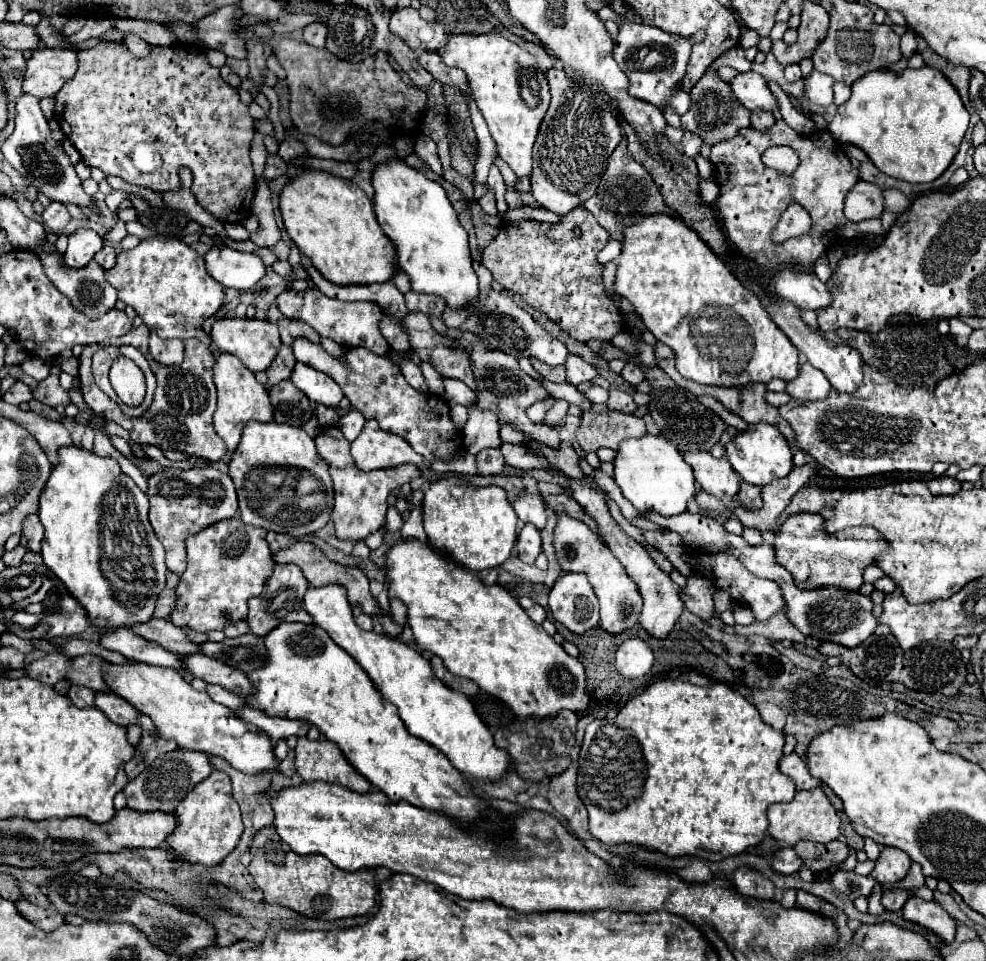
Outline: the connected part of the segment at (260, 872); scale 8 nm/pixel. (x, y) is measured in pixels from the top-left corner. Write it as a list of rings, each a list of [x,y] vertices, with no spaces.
[[[266,826],[254,834],[250,854],[252,862],[248,870],[254,878],[254,884],[264,892],[266,904],[278,904],[306,918],[316,918],[324,922],[364,916],[376,904],[374,870],[344,872],[318,854],[298,856],[292,850],[286,854],[286,844],[280,840],[274,826]]]

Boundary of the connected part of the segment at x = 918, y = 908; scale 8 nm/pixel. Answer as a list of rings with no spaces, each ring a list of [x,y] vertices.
[[[912,896],[902,908],[902,916],[908,922],[914,922],[930,932],[934,932],[942,942],[952,944],[956,934],[956,920],[934,900],[926,902],[922,898]]]

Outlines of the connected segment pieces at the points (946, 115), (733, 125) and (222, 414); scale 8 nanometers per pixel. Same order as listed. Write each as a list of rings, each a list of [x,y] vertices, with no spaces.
[[[924,66],[918,70],[906,68],[900,74],[876,70],[866,74],[866,78],[860,78],[852,86],[850,100],[838,106],[838,112],[834,120],[828,124],[828,130],[840,144],[850,142],[862,148],[868,154],[868,158],[874,162],[874,166],[886,176],[892,176],[910,184],[926,184],[926,182],[934,182],[950,166],[966,134],[968,120],[970,120],[970,114],[964,108],[954,86],[944,78],[942,72],[938,72],[936,68]]]
[[[710,70],[708,74],[704,74],[700,78],[700,82],[692,88],[690,96],[692,96],[692,108],[682,116],[682,128],[698,134],[710,146],[720,140],[734,138],[740,128],[750,126],[750,110],[746,110],[742,104],[738,104],[732,90],[728,88],[728,84],[724,80],[718,80],[716,70]]]
[[[220,352],[220,356],[214,362],[214,384],[218,388],[218,408],[214,414],[214,428],[218,436],[226,442],[228,450],[234,452],[238,446],[238,440],[242,436],[242,428],[246,422],[272,422],[272,406],[268,400],[268,390],[254,378],[242,362],[226,352]]]

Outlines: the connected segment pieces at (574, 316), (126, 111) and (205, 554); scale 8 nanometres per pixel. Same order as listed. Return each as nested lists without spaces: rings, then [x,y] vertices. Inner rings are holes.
[[[574,208],[556,226],[534,220],[504,224],[500,234],[488,248],[484,248],[482,264],[492,272],[500,286],[520,294],[532,308],[544,312],[578,342],[588,342],[592,338],[612,340],[622,332],[624,320],[604,292],[604,266],[596,260],[596,254],[608,244],[608,240],[608,232],[588,210]],[[574,226],[580,226],[582,230],[578,236],[574,234]]]
[[[102,42],[90,50],[80,50],[76,74],[58,90],[54,102],[54,118],[86,166],[100,168],[106,176],[120,176],[130,184],[156,192],[182,188],[178,166],[188,166],[192,170],[192,194],[204,210],[220,222],[240,222],[248,216],[256,188],[248,156],[254,120],[248,114],[248,106],[240,102],[238,92],[206,62],[198,46],[174,44],[154,48],[154,52],[144,58],[132,56],[124,42]]]
[[[230,518],[208,526],[186,540],[188,566],[176,588],[176,608],[170,614],[174,626],[186,626],[196,632],[224,630],[226,624],[246,620],[248,600],[260,596],[274,570],[272,552],[266,542],[266,530]]]

